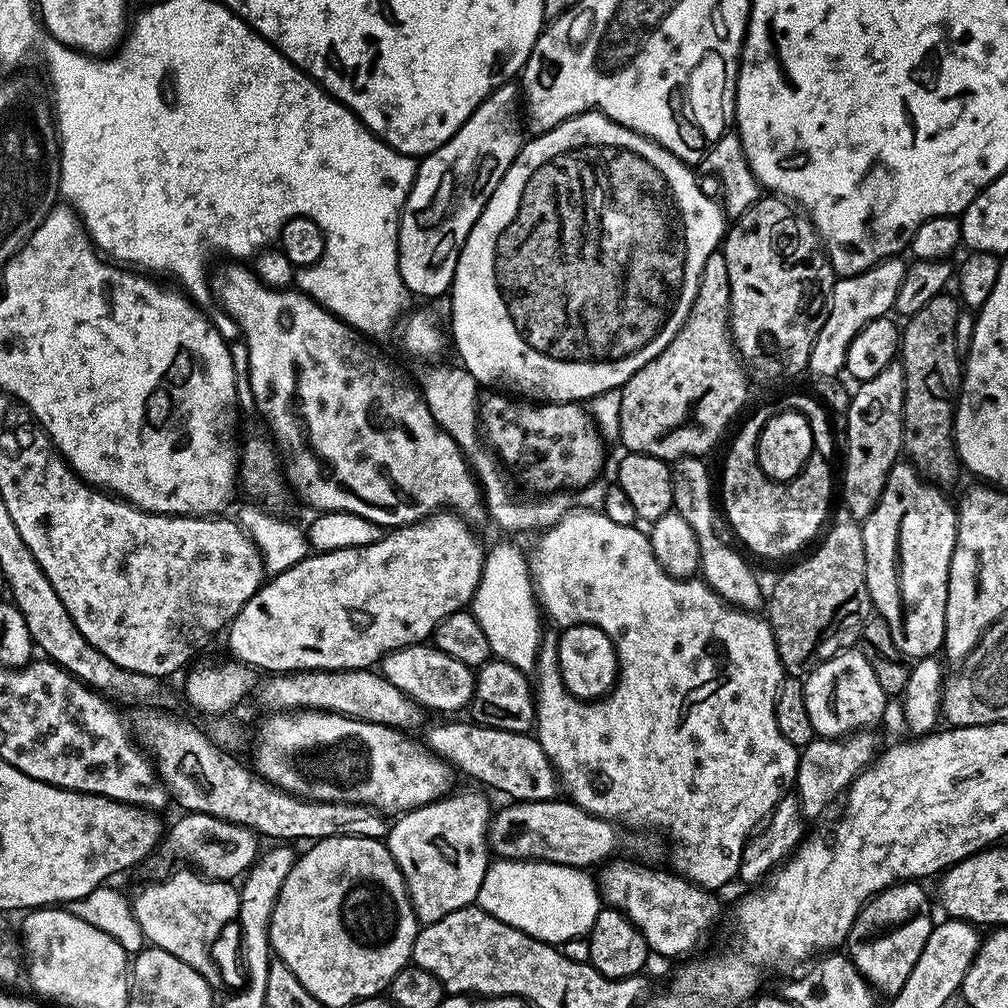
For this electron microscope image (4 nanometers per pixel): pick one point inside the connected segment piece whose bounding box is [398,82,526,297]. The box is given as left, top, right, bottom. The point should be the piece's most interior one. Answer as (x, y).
(453, 183)

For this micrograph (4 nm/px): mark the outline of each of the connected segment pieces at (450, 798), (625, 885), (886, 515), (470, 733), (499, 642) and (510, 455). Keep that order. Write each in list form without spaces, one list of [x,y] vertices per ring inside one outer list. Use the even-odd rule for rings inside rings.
[[[453,791],[420,808],[410,809],[397,819],[400,820],[397,824],[395,821],[389,827],[386,843],[402,874],[404,885],[408,887],[412,909],[416,911],[417,921],[421,925],[433,924],[438,922],[438,918],[446,918],[446,914],[454,910],[476,904],[476,895],[490,863],[488,823],[494,815],[494,808],[488,805],[487,798],[483,796],[485,793],[480,792]]]
[[[621,858],[613,859],[605,863],[599,869],[598,887],[603,903],[609,908],[617,908],[622,915],[627,916],[631,924],[640,931],[642,938],[648,944],[653,953],[660,956],[680,956],[688,958],[692,952],[708,936],[708,931],[716,924],[720,916],[720,900],[715,891],[700,888],[694,882],[687,880],[685,876],[677,876],[671,870],[659,872],[656,866],[645,866],[643,863],[630,864]]]
[[[898,462],[886,478],[884,493],[878,506],[861,521],[864,559],[869,566],[888,564],[884,572],[869,575],[868,589],[872,592],[875,611],[890,626],[894,646],[906,658],[932,658],[944,647],[946,626],[946,594],[950,562],[956,545],[957,509],[943,496],[941,489],[931,480],[920,475],[911,462]]]
[[[436,724],[422,737],[429,752],[451,764],[457,773],[465,772],[472,780],[481,780],[485,789],[493,788],[496,792],[508,796],[509,801],[521,800],[555,800],[558,796],[558,773],[556,768],[546,758],[540,741],[535,735],[526,732],[511,732],[510,730],[494,730],[485,724]]]
[[[496,544],[493,546],[493,548],[489,547],[487,549],[484,557],[482,578],[478,582],[478,590],[472,599],[470,611],[472,616],[478,622],[478,626],[482,626],[482,634],[486,634],[486,642],[490,642],[490,650],[492,651],[492,655],[495,657],[495,659],[510,662],[510,666],[514,666],[519,672],[523,672],[525,674],[531,673],[533,669],[535,669],[538,654],[542,650],[542,644],[540,644],[540,616],[542,620],[542,608],[536,598],[536,589],[532,586],[532,576],[528,572],[528,558],[523,547],[520,549],[516,544]]]
[[[508,394],[496,395],[500,396],[485,395],[479,401],[480,431],[484,443],[495,452],[497,461],[514,473],[515,483],[528,491],[525,493],[575,490],[599,477],[596,475],[604,464],[606,440],[583,403],[550,404],[513,398]]]

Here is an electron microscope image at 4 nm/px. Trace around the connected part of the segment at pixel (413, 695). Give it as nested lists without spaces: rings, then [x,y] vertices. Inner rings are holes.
[[[431,643],[411,644],[393,652],[387,652],[378,665],[381,676],[385,676],[390,686],[398,686],[414,703],[425,710],[436,712],[461,712],[467,709],[472,700],[476,685],[476,672],[467,668],[458,658],[442,654]]]

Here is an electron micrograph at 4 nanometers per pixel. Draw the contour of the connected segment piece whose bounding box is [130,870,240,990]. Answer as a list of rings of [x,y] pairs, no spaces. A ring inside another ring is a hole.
[[[173,871],[163,878],[153,879],[153,884],[146,885],[136,897],[132,896],[130,901],[134,918],[151,947],[166,950],[174,954],[174,958],[182,958],[186,966],[198,970],[198,974],[206,978],[213,990],[220,990],[224,976],[219,966],[212,961],[214,948],[208,942],[216,944],[221,939],[220,931],[236,920],[240,894],[235,883],[210,880],[199,871],[187,871]]]

